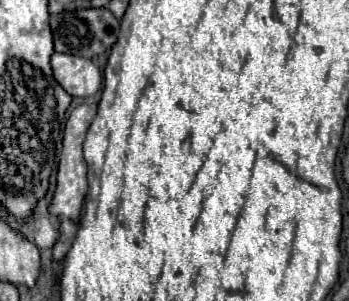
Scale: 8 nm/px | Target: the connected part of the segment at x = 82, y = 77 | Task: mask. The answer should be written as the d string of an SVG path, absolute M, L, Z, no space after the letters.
M52 54L52 70L56 82L70 94L70 96L92 96L102 86L102 73L98 66L80 56L72 54Z

